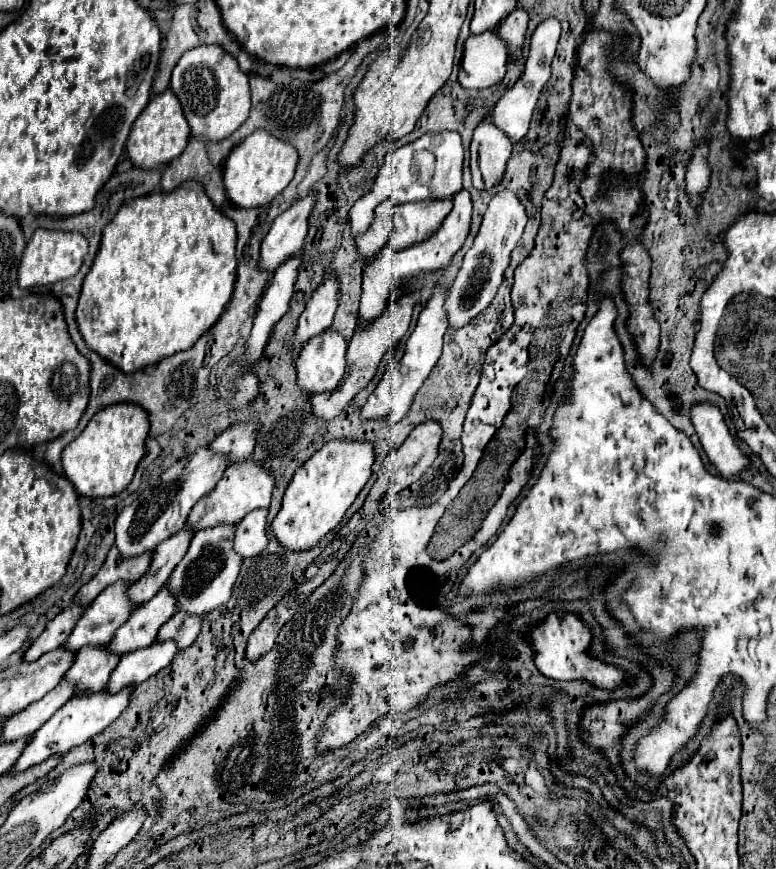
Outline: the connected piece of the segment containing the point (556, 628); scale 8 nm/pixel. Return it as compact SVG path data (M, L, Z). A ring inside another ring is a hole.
M550 615L542 625L538 625L530 633L530 643L532 643L532 649L536 651L536 667L540 669L542 675L552 677L552 679L562 679L562 681L586 679L586 681L590 681L598 687L604 687L604 689L620 687L628 679L628 673L618 669L618 667L594 661L586 653L588 645L590 645L590 639L592 639L592 635L588 631L588 627L578 617Z

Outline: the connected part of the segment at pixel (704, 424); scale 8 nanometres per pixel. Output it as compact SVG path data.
M704 401L692 403L690 419L710 463L724 477L732 479L750 465L750 459L738 449L716 405L708 405Z

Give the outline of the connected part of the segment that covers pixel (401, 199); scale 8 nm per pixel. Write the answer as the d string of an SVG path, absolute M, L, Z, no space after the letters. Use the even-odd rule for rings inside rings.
M440 131L440 133L426 133L414 143L408 143L394 153L388 155L384 167L380 169L380 175L364 197L358 199L350 213L350 225L352 225L352 237L360 237L360 215L372 215L372 201L376 199L388 199L396 197L396 203L416 203L424 201L428 197L432 199L454 199L456 191L462 189L462 159L464 159L464 147L460 141L460 135L454 131ZM388 185L398 185L396 193L388 193Z

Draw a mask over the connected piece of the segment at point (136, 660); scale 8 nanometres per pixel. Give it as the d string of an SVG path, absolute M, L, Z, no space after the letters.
M172 641L152 643L152 647L132 651L132 655L124 655L116 669L112 671L106 691L120 691L120 687L138 687L160 669L168 667L172 657L176 655L176 647Z

